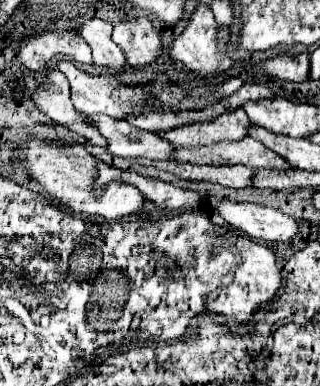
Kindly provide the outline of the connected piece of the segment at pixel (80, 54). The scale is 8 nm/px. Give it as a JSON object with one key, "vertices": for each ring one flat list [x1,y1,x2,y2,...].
{"vertices":[[58,29,49,30,41,37,31,37,29,41,21,41,17,58,35,72,43,72,47,65,58,59,93,64,86,41,73,31]]}

